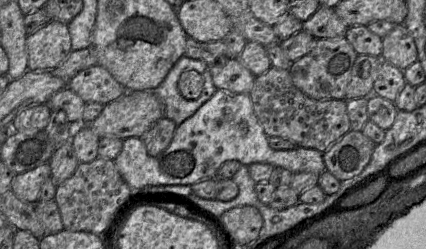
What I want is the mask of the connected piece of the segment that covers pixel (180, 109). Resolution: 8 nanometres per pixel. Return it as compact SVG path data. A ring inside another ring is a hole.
M184 55L173 65L154 92L163 105L164 117L171 119L178 126L193 116L213 96L216 90L209 66L202 59L191 59ZM186 70L196 70L203 75L203 90L196 100L184 98L178 89L179 77Z

